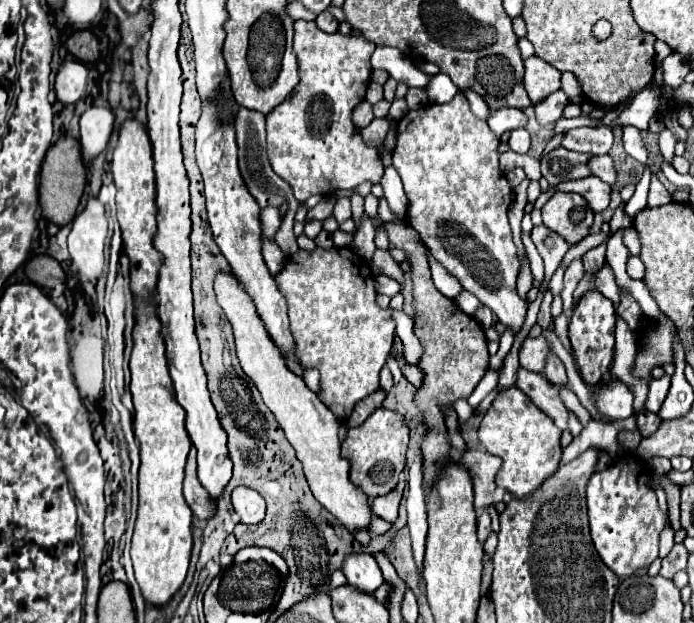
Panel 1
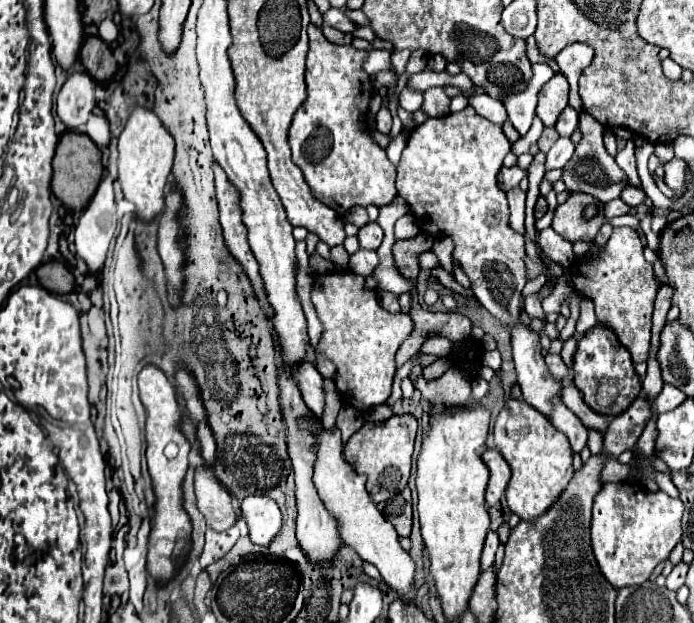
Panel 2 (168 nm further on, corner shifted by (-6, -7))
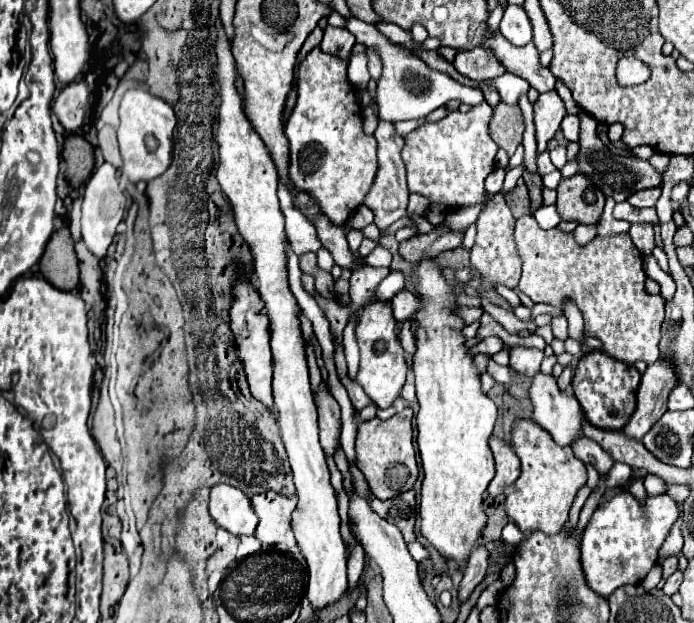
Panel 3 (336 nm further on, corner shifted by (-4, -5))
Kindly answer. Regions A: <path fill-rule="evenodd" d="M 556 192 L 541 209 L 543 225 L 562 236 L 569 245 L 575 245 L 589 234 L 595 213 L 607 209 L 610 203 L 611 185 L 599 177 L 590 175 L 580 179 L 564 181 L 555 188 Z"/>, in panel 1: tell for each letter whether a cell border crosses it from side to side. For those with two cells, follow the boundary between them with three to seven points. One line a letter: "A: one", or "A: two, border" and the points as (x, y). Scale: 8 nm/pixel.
A: two, border (556, 190), (577, 193), (594, 214)

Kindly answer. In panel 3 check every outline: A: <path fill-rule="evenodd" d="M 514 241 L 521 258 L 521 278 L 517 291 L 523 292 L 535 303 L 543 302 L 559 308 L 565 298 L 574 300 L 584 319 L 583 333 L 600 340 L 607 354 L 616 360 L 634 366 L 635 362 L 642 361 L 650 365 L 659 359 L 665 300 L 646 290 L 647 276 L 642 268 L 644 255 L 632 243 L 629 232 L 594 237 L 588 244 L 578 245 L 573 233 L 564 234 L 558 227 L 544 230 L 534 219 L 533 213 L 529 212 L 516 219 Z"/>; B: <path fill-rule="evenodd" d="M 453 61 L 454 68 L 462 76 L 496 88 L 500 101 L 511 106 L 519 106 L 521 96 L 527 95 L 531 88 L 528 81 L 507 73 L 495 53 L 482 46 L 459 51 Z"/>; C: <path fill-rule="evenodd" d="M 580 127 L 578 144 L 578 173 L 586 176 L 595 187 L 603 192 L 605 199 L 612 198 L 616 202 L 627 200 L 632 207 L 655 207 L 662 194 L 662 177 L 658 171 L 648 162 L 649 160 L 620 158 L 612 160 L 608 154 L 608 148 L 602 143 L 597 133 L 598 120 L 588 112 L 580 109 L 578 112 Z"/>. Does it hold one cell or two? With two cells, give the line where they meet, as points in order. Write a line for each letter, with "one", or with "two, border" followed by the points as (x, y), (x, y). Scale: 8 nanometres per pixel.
A: one
B: two, border (506, 73), (500, 74), (495, 78), (480, 81)
C: two, border (661, 185), (656, 184), (653, 187), (639, 189), (626, 199)

